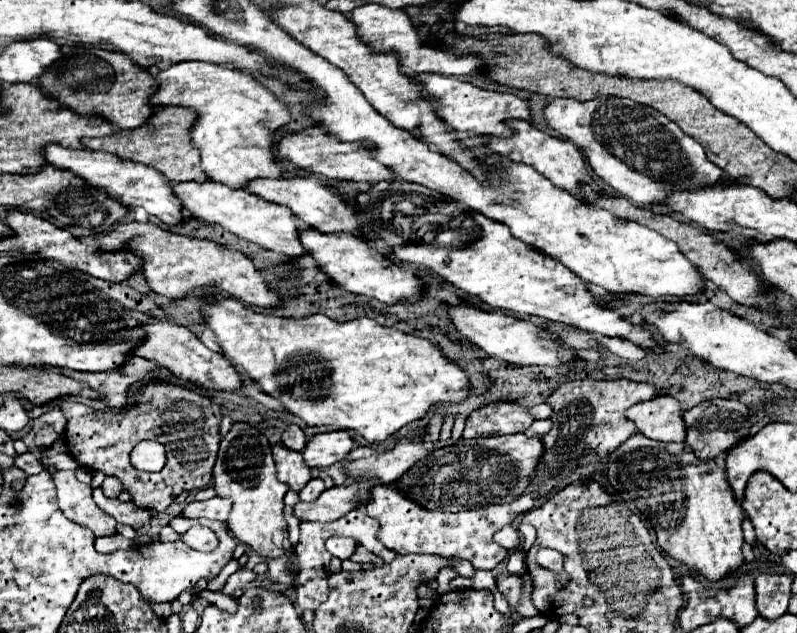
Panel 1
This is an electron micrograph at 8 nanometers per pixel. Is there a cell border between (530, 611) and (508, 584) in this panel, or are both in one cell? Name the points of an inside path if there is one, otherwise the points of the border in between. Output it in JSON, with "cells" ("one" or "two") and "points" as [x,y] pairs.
{"cells":"two","points":[[515,609],[516,605],[519,604],[521,596],[523,595],[523,586],[525,582],[527,580],[531,580]]}

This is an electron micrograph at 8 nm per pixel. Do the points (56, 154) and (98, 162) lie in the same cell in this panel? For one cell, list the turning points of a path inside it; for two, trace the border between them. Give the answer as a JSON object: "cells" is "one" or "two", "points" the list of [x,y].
{"cells":"one","points":[[77,162]]}

